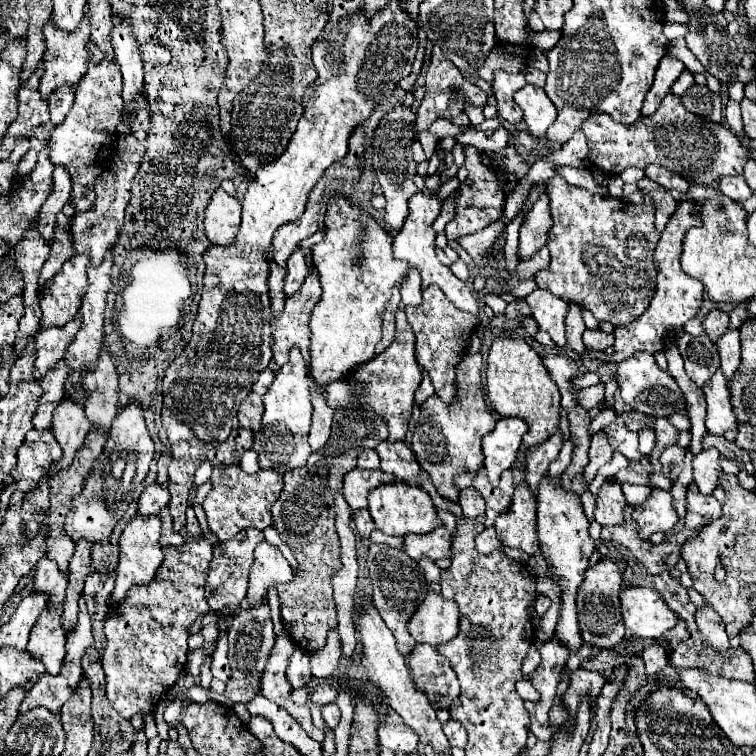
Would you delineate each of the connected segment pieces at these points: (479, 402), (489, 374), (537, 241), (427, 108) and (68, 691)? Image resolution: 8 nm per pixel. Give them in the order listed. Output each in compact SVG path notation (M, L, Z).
M466 354L460 366L456 368L458 374L458 402L444 404L438 396L428 398L420 410L416 420L416 430L412 434L412 450L416 454L418 464L422 470L428 472L430 480L434 482L438 494L450 502L458 502L460 488L456 486L454 478L464 472L476 472L482 468L482 436L494 430L494 416L488 412L484 390L482 390L482 356L480 354Z
M498 338L492 342L486 368L486 390L494 410L504 418L520 418L528 424L524 444L534 446L546 442L560 420L560 392L552 382L538 352L522 338Z
M542 192L540 198L528 210L522 226L520 226L520 246L518 256L520 260L530 258L542 246L546 246L548 232L550 232L552 216L550 216L550 198Z
M435 45L434 50L432 50L432 60L430 60L430 66L428 66L428 72L426 72L424 88L426 88L426 96L424 96L422 104L420 104L420 108L416 110L418 132L428 128L436 118L446 118L446 120L450 120L456 126L466 126L468 124L468 116L462 112L464 102L470 100L476 106L484 106L486 104L486 92L478 90L474 84L464 80L460 76L460 70L450 60L444 58L444 54L442 54L442 50L440 50L438 45Z
M64 666L64 672L58 676L42 676L28 690L26 708L34 708L34 704L40 704L52 712L60 712L62 704L72 696L78 680L80 680L80 668L72 670L66 666Z

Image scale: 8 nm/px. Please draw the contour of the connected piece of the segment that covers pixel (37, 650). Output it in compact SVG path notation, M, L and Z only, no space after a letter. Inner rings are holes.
M46 606L38 616L26 650L40 658L46 666L48 674L58 674L64 660L64 644L66 644L66 628L62 626L62 608Z

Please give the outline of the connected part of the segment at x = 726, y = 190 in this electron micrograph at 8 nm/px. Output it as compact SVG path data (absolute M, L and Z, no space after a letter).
M724 176L720 180L720 192L732 200L746 200L752 196L752 190L748 188L744 176Z

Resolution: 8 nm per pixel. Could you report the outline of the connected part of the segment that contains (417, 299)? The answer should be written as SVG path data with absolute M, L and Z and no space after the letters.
M410 268L410 272L406 274L406 280L402 282L402 302L406 306L418 306L422 302L422 294L420 294L420 276L416 268Z

